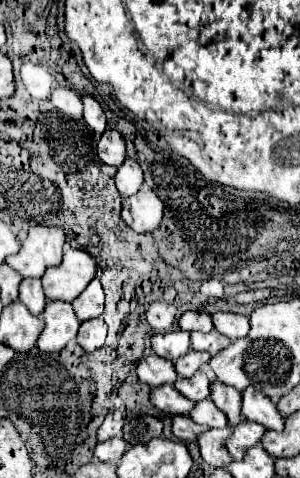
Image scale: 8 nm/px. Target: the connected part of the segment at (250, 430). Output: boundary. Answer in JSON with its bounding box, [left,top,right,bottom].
[225,420,267,460]

